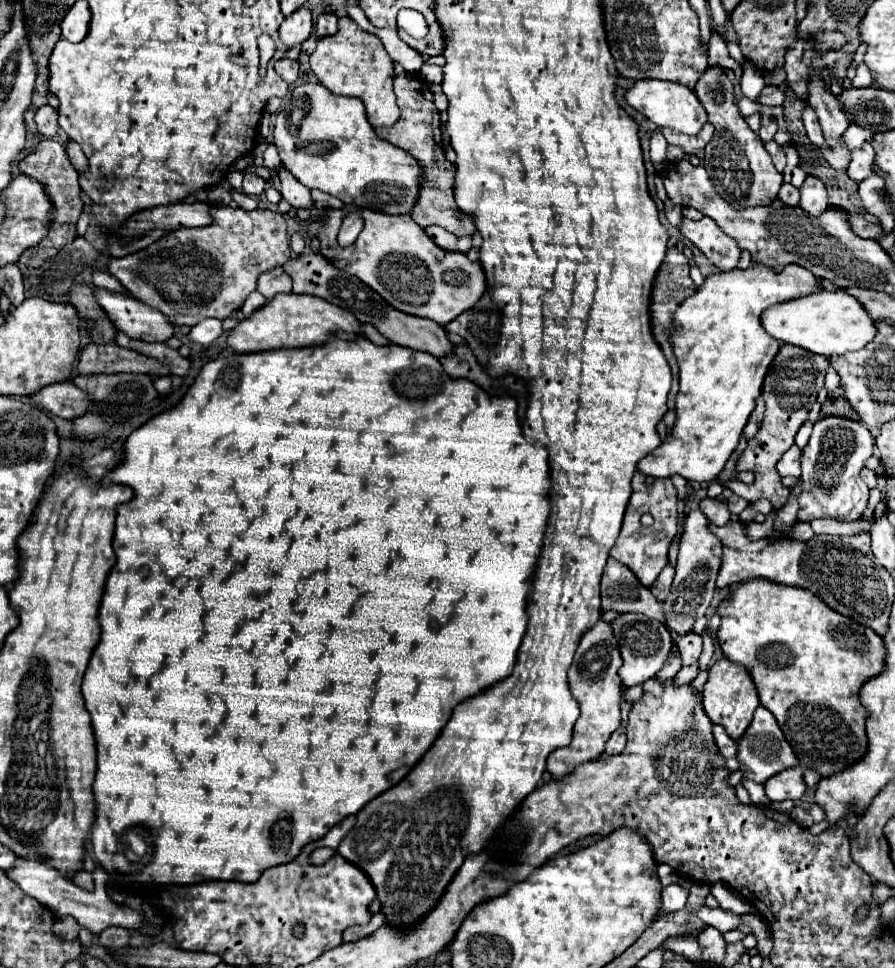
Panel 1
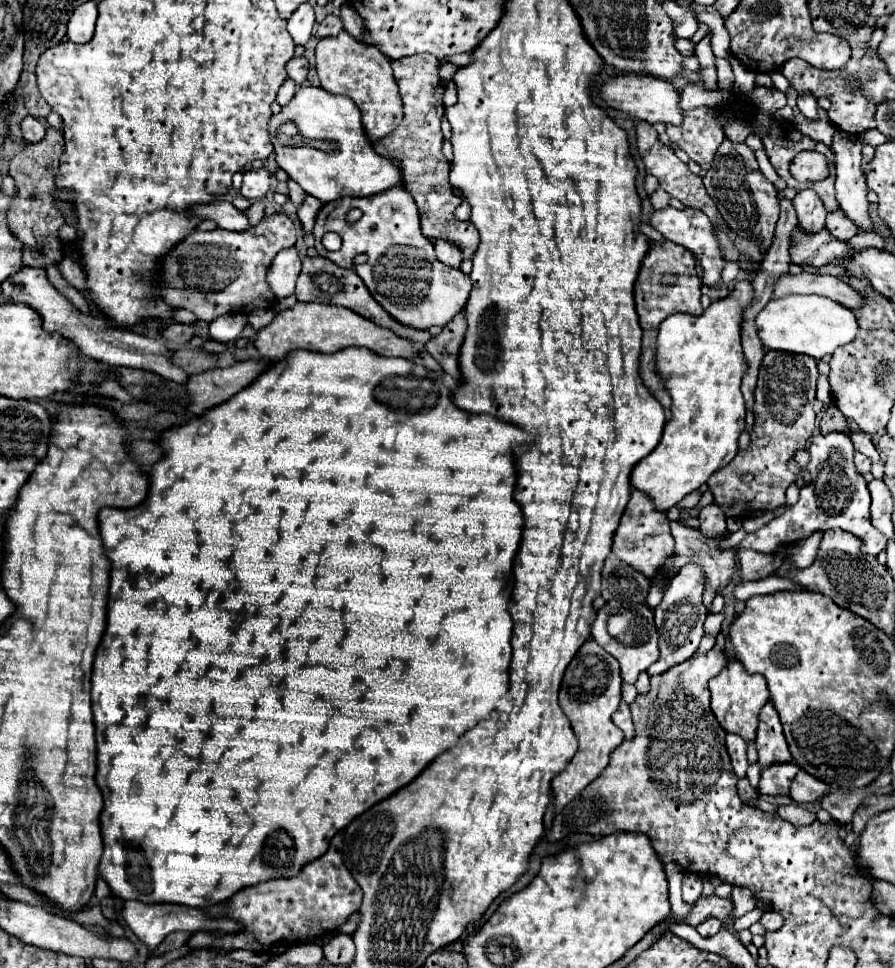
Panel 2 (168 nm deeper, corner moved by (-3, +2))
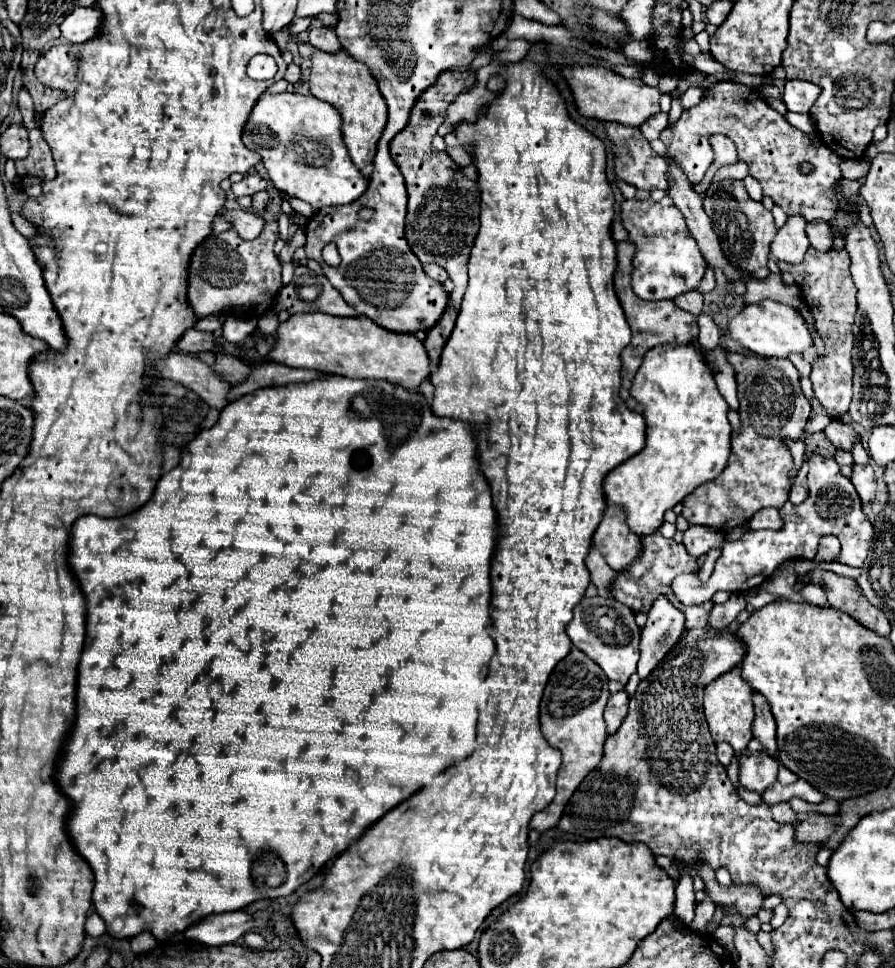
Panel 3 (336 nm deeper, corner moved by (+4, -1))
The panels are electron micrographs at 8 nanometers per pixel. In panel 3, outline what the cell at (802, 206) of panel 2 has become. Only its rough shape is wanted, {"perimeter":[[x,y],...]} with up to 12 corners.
{"perimeter":[[793,215],[777,231],[771,257],[801,263],[809,241],[807,221]]}

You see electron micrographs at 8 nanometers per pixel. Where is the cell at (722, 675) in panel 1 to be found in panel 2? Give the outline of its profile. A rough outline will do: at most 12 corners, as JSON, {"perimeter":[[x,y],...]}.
{"perimeter":[[730,660],[710,680],[712,712],[726,732],[756,738],[766,678]]}

